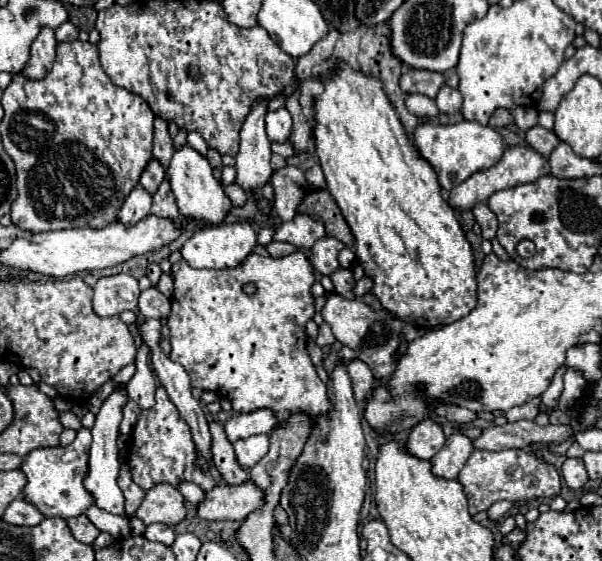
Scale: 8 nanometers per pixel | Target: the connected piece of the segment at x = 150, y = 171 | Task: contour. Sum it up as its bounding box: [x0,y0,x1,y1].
[140,159,166,195]

